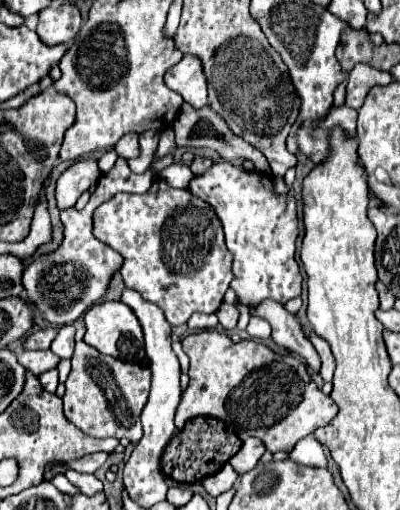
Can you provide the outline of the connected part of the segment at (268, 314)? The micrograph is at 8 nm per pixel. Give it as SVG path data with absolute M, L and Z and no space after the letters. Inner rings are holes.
M262 301L262 305L258 309L250 309L252 315L264 317L270 327L272 327L272 339L286 349L292 349L296 353L300 353L308 365L308 369L312 373L318 373L318 365L320 365L320 357L316 353L316 349L312 347L312 343L308 341L308 337L302 333L300 323L296 321L296 315L288 313L280 303L276 301Z

